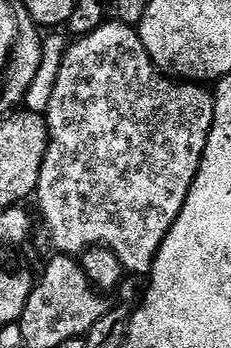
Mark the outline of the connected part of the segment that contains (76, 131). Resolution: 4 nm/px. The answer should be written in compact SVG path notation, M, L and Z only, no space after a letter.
M105 21L94 33L79 36L64 54L64 60L58 69L58 82L54 84L54 97L50 97L46 112L48 148L42 161L42 173L34 196L35 202L40 202L40 211L44 214L44 223L48 226L49 233L52 234L55 250L62 255L79 257L90 247L109 247L118 257L118 261L122 261L125 272L132 274L133 271L136 275L147 276L168 230L174 225L178 213L182 213L182 205L200 168L202 153L206 149L206 141L214 121L215 104L215 94L207 86L196 81L177 81L159 71L146 53L140 40L140 32L135 26L119 21Z

